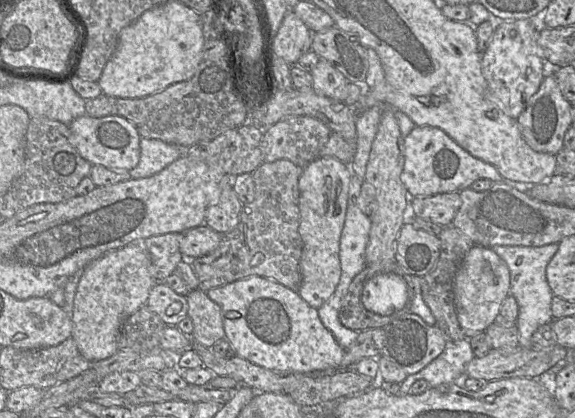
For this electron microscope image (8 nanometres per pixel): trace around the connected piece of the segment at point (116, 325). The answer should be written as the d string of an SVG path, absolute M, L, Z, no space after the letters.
M132 242L105 253L77 276L72 338L89 362L106 359L118 351L123 323L147 303L151 289L159 282L150 274L150 266L151 259L142 242Z

